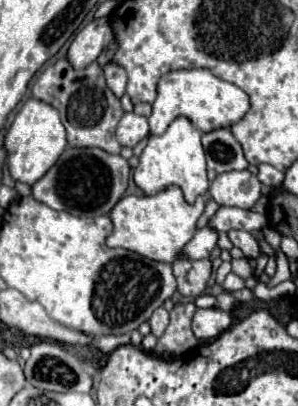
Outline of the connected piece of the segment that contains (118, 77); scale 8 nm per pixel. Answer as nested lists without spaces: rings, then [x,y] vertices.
[[[106,64],[104,76],[106,76],[106,84],[108,84],[108,88],[112,88],[114,96],[122,98],[124,92],[126,92],[126,72],[124,72],[124,68],[120,68],[116,64]]]

